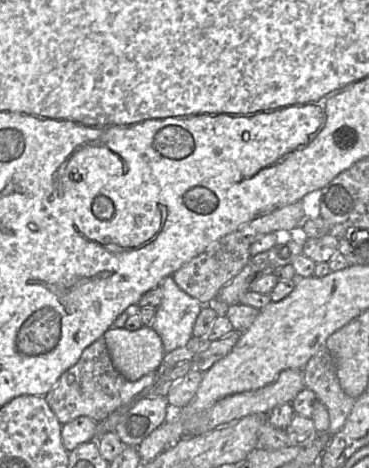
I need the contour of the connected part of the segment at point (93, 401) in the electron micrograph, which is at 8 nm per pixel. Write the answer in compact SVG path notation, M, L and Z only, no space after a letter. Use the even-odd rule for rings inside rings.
M102 336L84 349L78 362L61 375L53 389L44 397L61 425L80 416L88 416L100 422L116 409L132 403L155 380L156 370L137 381L124 378L113 366Z

